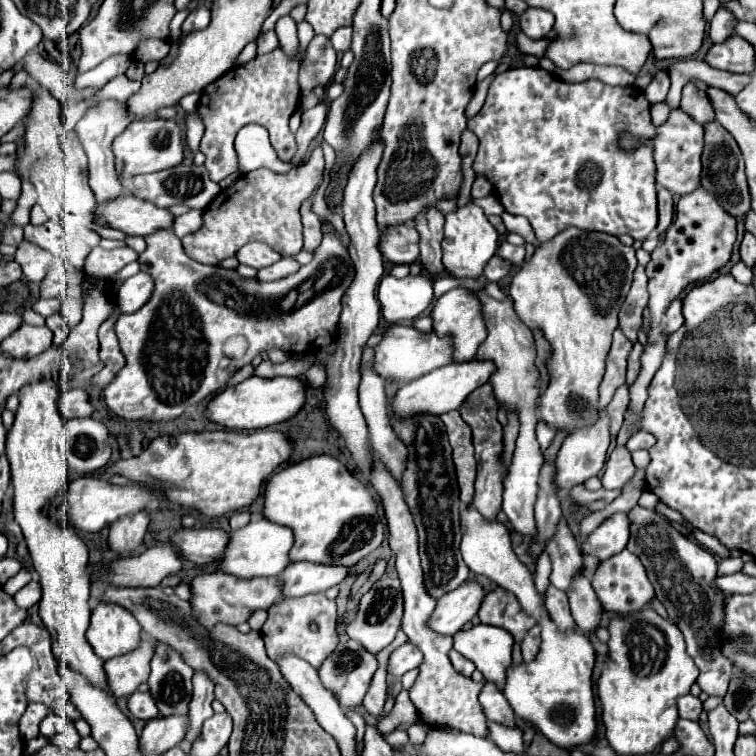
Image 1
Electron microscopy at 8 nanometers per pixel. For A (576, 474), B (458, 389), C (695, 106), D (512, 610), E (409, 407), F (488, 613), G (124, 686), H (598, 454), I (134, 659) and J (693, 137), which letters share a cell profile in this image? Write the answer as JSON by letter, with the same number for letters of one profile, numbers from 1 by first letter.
{"A":1,"B":2,"C":3,"D":4,"E":2,"F":4,"G":5,"H":1,"I":5,"J":6}

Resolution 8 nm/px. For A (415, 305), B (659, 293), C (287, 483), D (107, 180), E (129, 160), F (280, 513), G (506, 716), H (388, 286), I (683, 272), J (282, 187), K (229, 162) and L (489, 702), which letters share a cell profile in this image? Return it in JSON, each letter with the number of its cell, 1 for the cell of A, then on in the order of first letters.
{"A":1,"B":2,"C":3,"D":4,"E":5,"F":3,"G":6,"H":1,"I":2,"J":7,"K":8,"L":6}

